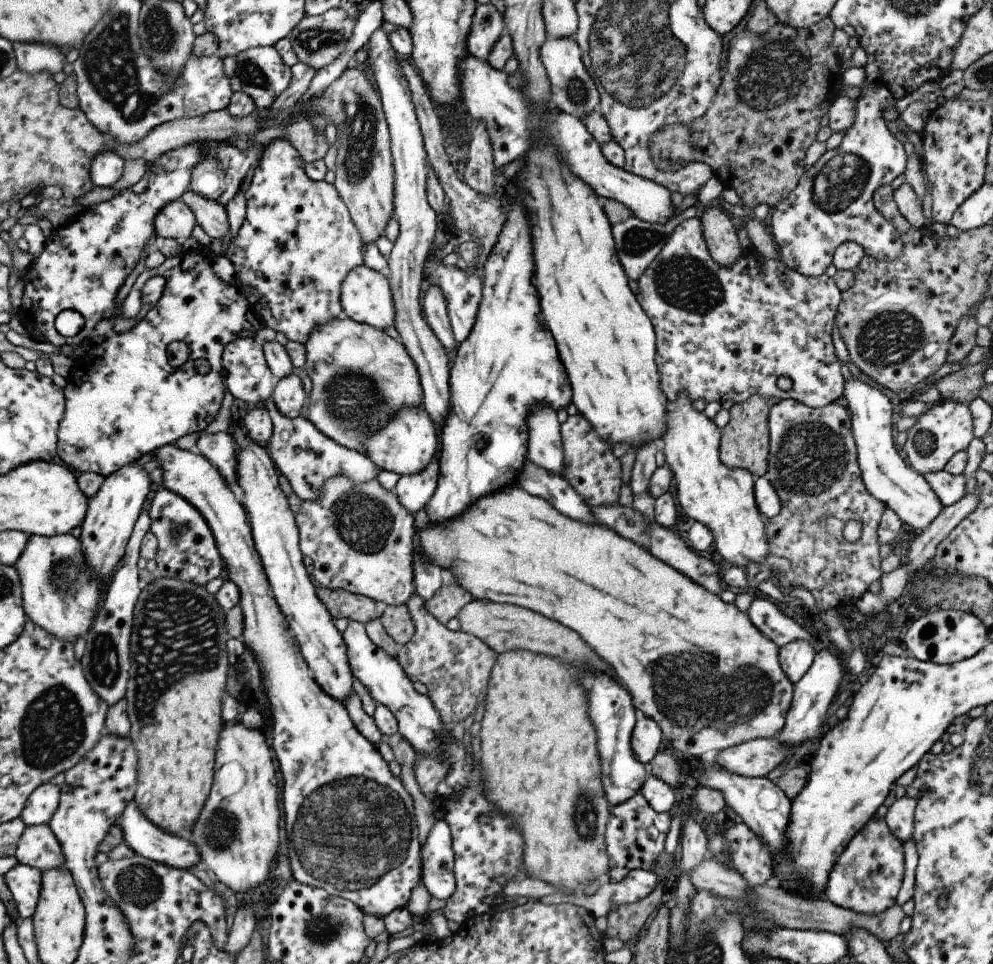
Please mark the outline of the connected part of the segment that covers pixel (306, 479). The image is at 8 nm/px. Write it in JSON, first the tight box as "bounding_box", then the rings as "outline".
{"bounding_box":[264,399,381,502],"outline":[[[271,399],[266,402],[264,407],[267,409],[273,423],[273,434],[266,450],[269,452],[270,459],[278,473],[288,479],[292,490],[302,501],[312,502],[312,500],[316,500],[322,486],[332,476],[346,476],[356,484],[364,484],[368,480],[377,478],[381,470],[377,470],[378,466],[365,454],[360,454],[356,450],[350,450],[336,444],[334,440],[324,436],[312,422],[302,416],[294,419],[282,416],[276,410],[276,406],[274,406]]]}

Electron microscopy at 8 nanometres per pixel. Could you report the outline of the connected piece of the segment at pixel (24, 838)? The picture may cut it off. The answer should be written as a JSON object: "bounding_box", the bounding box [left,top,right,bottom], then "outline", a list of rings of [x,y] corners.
{"bounding_box":[15,824,66,872],"outline":[[[47,824],[28,826],[18,842],[15,857],[18,863],[40,872],[66,867],[66,858],[58,838]]]}

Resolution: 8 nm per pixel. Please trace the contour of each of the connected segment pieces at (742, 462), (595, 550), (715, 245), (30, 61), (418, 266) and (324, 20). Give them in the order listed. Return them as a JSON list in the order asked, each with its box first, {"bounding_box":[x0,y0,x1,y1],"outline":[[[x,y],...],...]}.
[{"bounding_box":[719,394,770,477],"outline":[[[758,394],[750,396],[742,403],[735,403],[730,408],[730,422],[721,430],[719,458],[728,468],[742,468],[752,475],[765,477],[768,472],[770,456],[769,413],[767,400]]]},{"bounding_box":[415,484,793,758],"outline":[[[512,484],[488,496],[482,496],[480,500],[476,500],[476,504],[464,510],[462,516],[456,516],[442,524],[426,525],[424,530],[418,530],[415,537],[422,557],[432,564],[438,564],[446,574],[456,579],[459,586],[472,595],[473,599],[490,600],[492,603],[508,602],[508,605],[532,608],[534,612],[542,612],[544,616],[562,622],[574,632],[580,632],[580,636],[592,646],[592,650],[598,652],[598,656],[604,658],[616,670],[617,679],[632,696],[635,709],[640,710],[644,716],[652,718],[660,726],[663,735],[671,741],[672,746],[682,752],[686,758],[699,758],[710,750],[722,752],[726,748],[753,739],[774,738],[782,731],[793,698],[793,685],[781,668],[779,647],[758,631],[747,616],[747,612],[738,610],[734,604],[726,604],[719,595],[698,586],[694,580],[690,580],[688,576],[684,576],[672,566],[661,561],[656,562],[656,558],[647,549],[640,547],[632,540],[623,538],[614,530],[600,524],[584,524],[584,522],[572,520],[556,512],[556,508],[546,500],[530,496],[521,487]]]},{"bounding_box":[699,208,744,266],"outline":[[[707,208],[699,218],[710,257],[720,266],[733,266],[744,251],[738,240],[735,218],[721,208]]]},{"bounding_box":[13,42,68,75],"outline":[[[14,42],[13,50],[17,61],[17,70],[22,70],[26,74],[38,74],[38,72],[48,72],[55,75],[63,70],[68,70],[64,64],[66,54],[62,48],[54,44],[24,44],[24,42]]]},{"bounding_box":[366,26,452,428],"outline":[[[382,26],[370,36],[366,65],[374,73],[374,80],[378,85],[378,93],[382,100],[385,118],[391,138],[391,156],[394,168],[394,210],[398,220],[399,235],[394,248],[388,256],[390,288],[392,300],[396,308],[394,328],[402,338],[402,345],[412,358],[419,373],[422,386],[422,407],[428,412],[430,420],[438,428],[444,426],[446,414],[450,411],[450,370],[452,361],[446,354],[444,346],[430,330],[423,316],[421,298],[424,294],[425,281],[423,278],[424,262],[432,251],[432,245],[437,234],[437,214],[428,203],[428,154],[424,148],[424,136],[420,129],[420,122],[416,116],[416,108],[412,104],[412,94],[408,86],[408,78],[404,76],[398,58],[398,52],[392,48],[388,34]]]},{"bounding_box":[288,8,356,71],"outline":[[[332,8],[325,14],[309,16],[306,14],[300,24],[288,34],[294,52],[299,57],[299,62],[304,62],[318,71],[334,62],[346,50],[346,40],[352,36],[356,20],[345,14],[340,8]]]}]

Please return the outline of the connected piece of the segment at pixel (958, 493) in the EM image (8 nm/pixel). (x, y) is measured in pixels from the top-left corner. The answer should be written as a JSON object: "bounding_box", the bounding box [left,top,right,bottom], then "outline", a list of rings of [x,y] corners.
{"bounding_box":[923,469,967,507],"outline":[[[943,469],[928,472],[928,474],[923,476],[926,478],[926,482],[932,486],[932,490],[936,492],[936,496],[940,498],[940,502],[944,504],[944,507],[955,504],[966,495],[967,479],[964,474],[952,475]]]}

